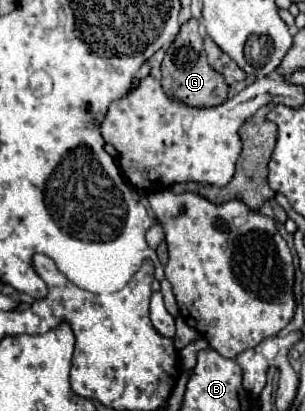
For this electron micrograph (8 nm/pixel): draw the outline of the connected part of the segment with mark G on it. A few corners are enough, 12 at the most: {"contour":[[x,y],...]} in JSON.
{"contour":[[199,22],[165,54],[163,90],[187,106],[219,106],[229,86],[207,64]]}

